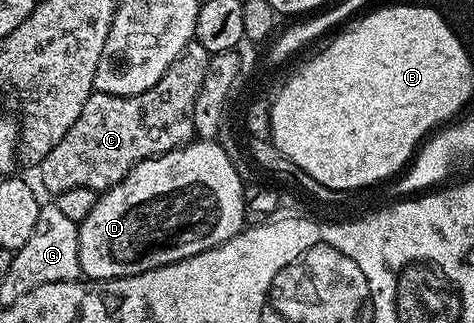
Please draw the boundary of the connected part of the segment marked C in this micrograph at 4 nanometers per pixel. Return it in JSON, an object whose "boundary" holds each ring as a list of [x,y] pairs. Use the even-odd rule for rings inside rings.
{"boundary":[[[193,39],[168,66],[164,78],[144,94],[113,96],[94,91],[84,102],[80,118],[72,122],[72,130],[42,159],[43,186],[51,194],[72,190],[72,186],[88,186],[101,194],[122,181],[140,161],[190,143],[195,139],[192,110],[196,110],[196,94],[200,94],[204,74],[208,74],[211,55]]]}

